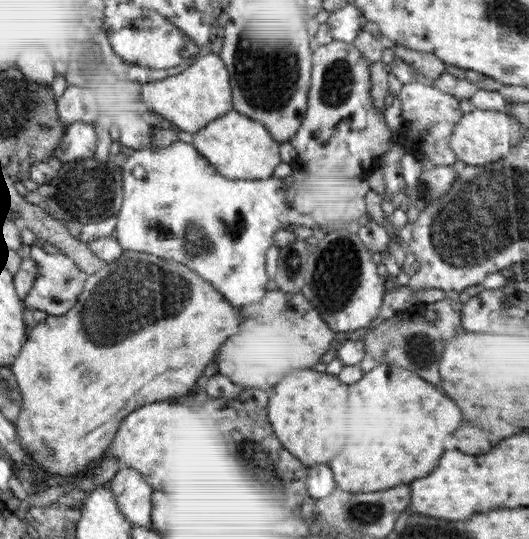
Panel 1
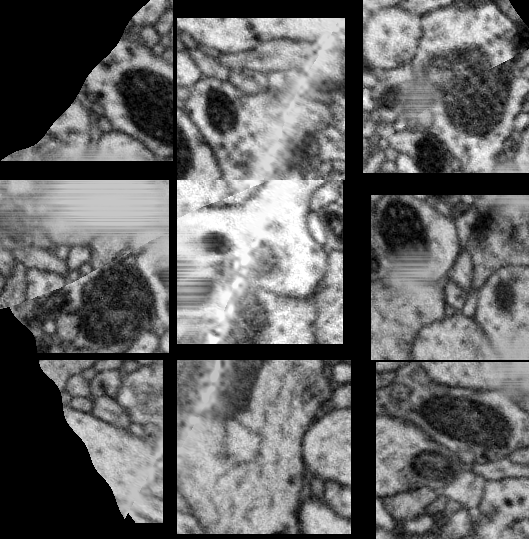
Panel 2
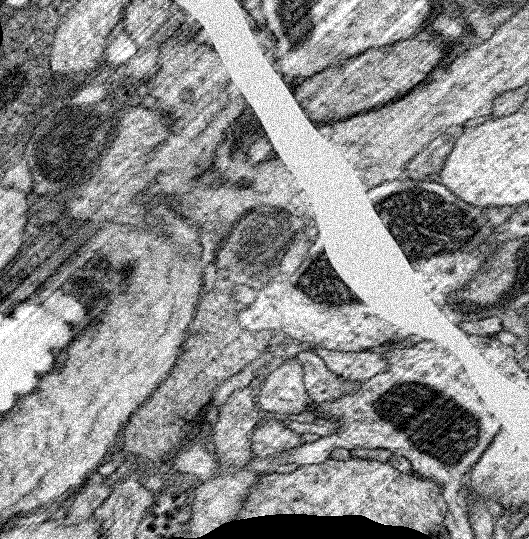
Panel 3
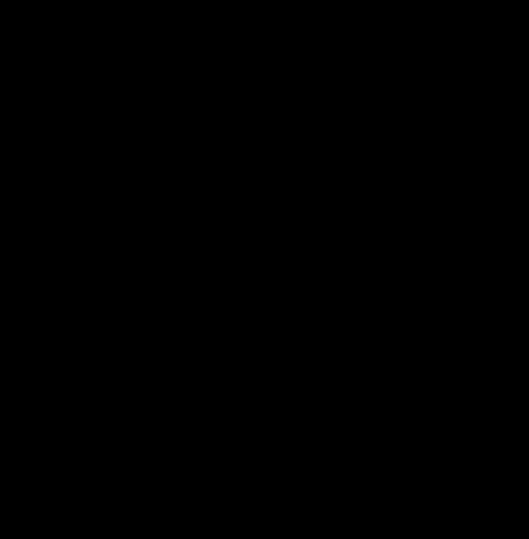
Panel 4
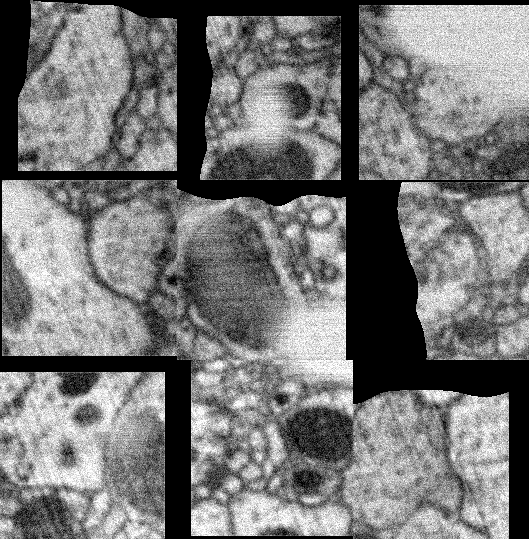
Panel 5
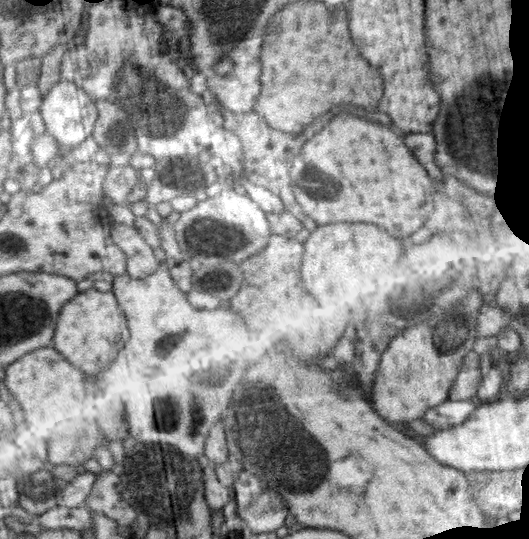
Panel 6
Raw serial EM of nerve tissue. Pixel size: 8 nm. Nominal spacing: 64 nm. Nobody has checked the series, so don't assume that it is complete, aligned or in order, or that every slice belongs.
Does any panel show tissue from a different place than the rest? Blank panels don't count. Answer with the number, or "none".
3

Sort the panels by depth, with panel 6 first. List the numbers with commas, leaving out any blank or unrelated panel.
6, 2, 1, 5

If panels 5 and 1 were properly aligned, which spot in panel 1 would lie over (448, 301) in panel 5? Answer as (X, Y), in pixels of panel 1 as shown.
(122, 38)

